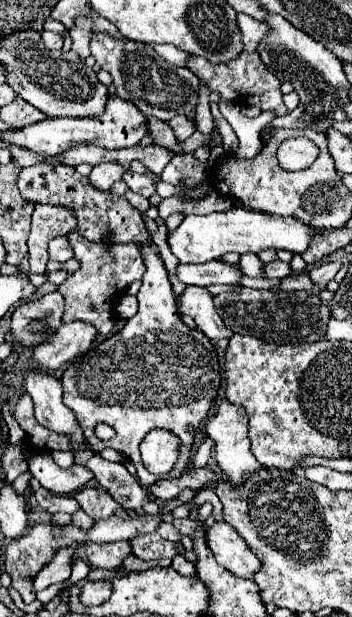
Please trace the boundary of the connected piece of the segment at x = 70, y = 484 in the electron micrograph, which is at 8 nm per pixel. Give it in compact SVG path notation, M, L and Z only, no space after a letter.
M38 453L28 459L30 473L40 481L40 485L52 493L68 495L82 489L93 478L92 472L84 467L72 465L70 469L60 469L50 453Z

